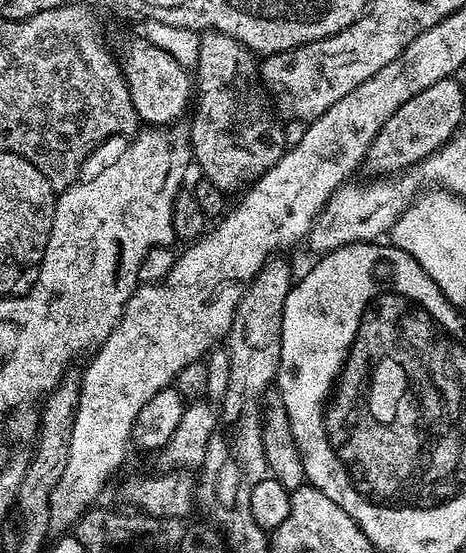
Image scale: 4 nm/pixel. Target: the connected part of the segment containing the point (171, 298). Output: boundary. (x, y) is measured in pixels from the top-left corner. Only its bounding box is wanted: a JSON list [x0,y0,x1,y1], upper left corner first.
[49,56,417,533]

